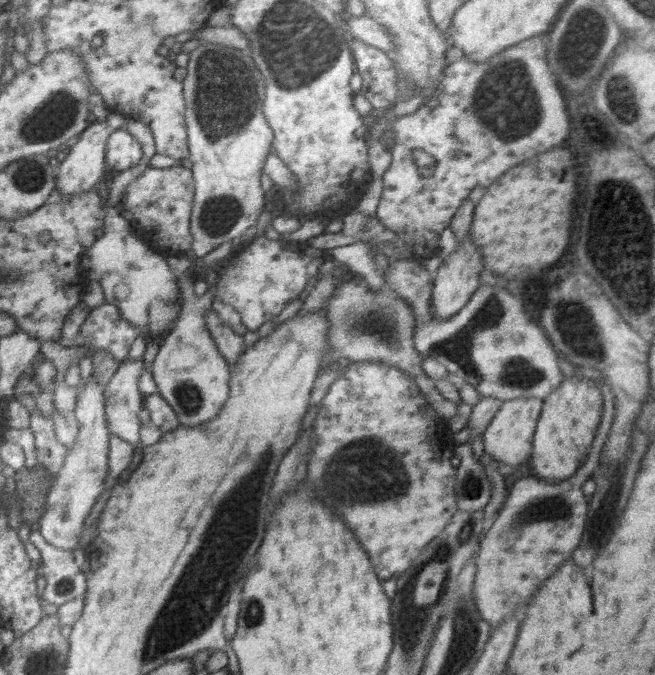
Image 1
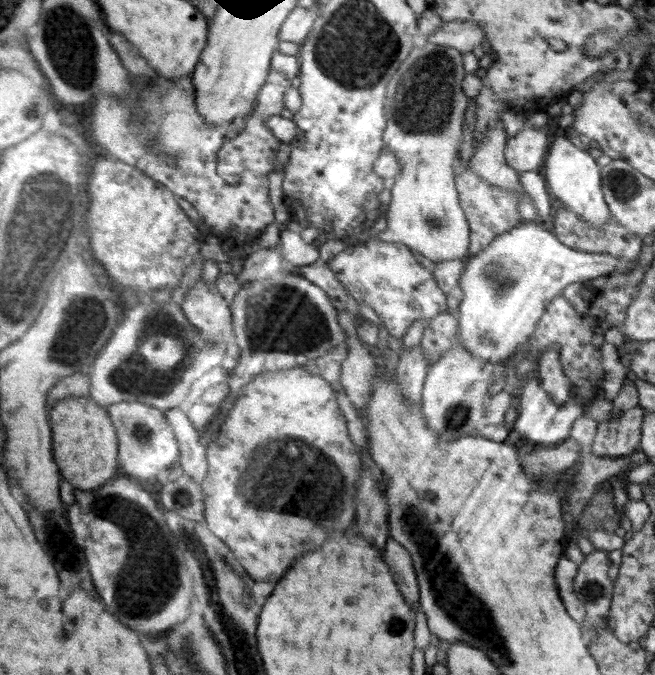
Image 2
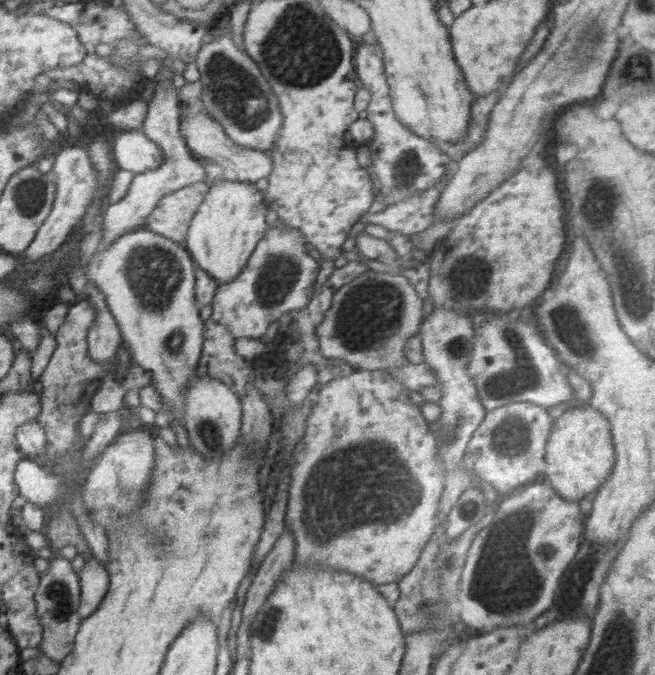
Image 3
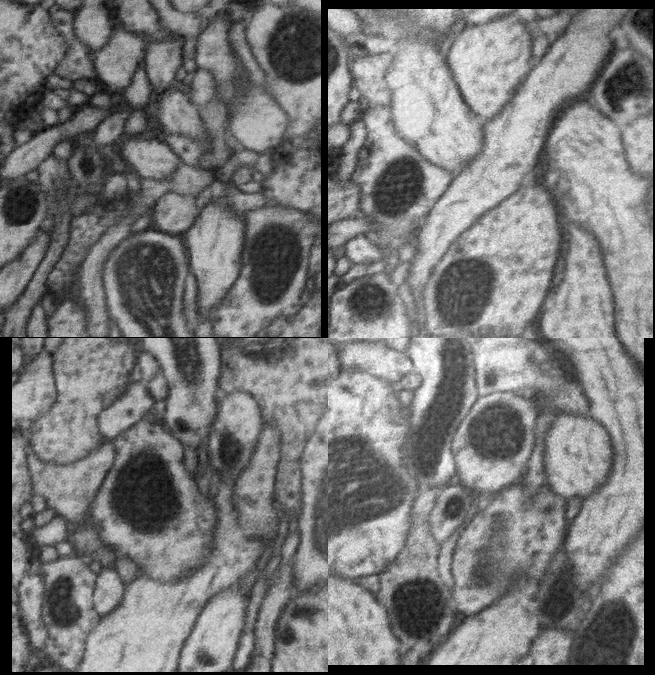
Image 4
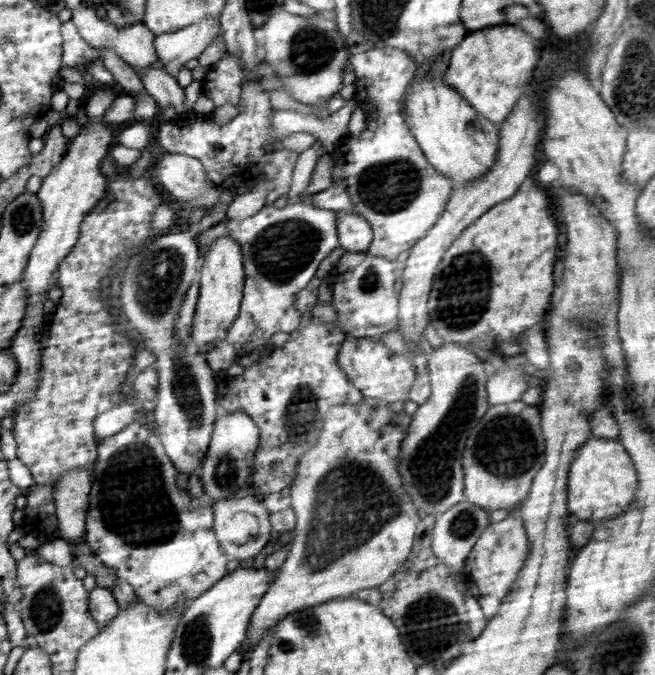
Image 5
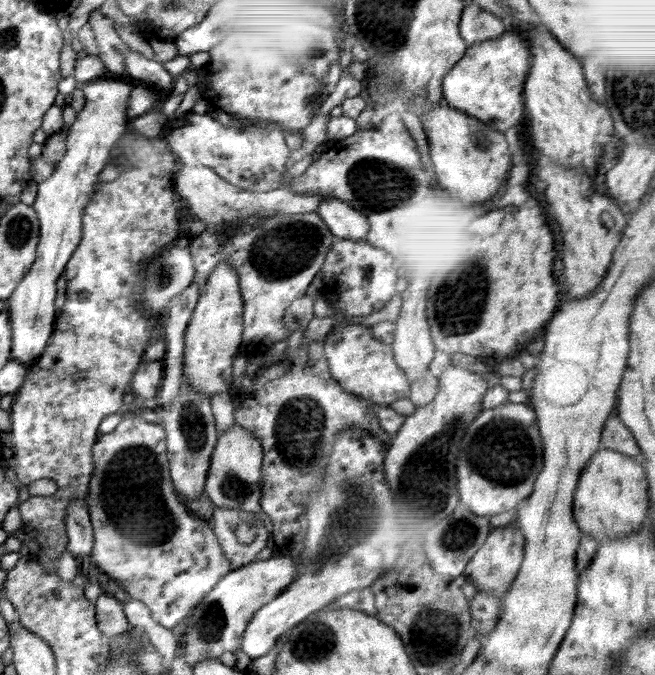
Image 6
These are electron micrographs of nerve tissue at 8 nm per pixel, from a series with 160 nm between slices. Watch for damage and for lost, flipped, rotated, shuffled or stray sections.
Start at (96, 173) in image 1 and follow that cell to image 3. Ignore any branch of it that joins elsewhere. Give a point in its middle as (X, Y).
(77, 181)

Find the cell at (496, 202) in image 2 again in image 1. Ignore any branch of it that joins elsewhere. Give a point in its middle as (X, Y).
(159, 204)

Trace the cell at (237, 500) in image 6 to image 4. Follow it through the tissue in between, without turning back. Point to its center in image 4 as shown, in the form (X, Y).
(237, 429)

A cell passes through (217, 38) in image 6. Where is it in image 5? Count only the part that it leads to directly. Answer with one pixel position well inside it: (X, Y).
(174, 50)

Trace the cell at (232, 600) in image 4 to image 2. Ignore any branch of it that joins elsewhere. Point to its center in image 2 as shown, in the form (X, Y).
(469, 672)

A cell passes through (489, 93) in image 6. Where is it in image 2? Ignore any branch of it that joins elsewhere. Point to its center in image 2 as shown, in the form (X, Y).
(164, 30)

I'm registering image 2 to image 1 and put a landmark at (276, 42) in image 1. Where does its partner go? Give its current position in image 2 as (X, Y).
(378, 42)

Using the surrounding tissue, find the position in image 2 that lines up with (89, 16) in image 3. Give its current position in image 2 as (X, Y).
(565, 16)

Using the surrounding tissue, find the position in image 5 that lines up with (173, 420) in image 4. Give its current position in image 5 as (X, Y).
(161, 424)

